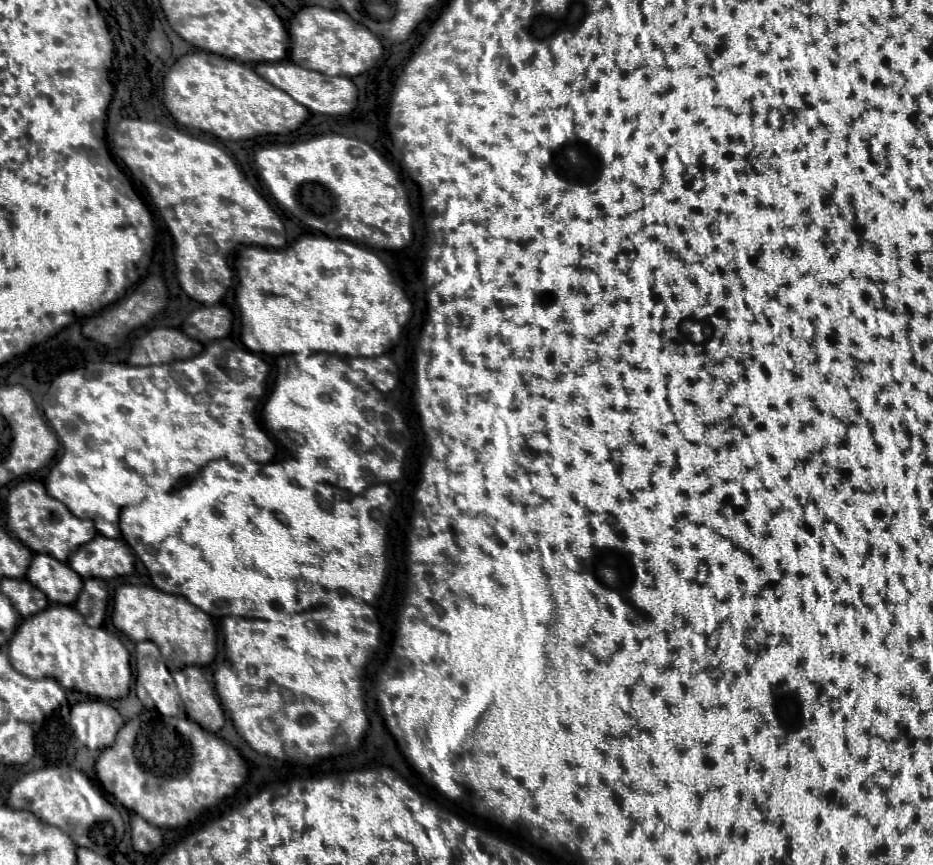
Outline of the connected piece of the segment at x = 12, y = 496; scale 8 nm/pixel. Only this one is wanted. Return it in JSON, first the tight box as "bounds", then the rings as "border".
{"bounds":[7,480,97,560],"border":[[[39,480],[19,482],[7,496],[7,530],[19,538],[33,552],[47,552],[57,560],[67,560],[81,544],[87,544],[97,536],[91,520],[73,516],[59,500],[51,498]]]}

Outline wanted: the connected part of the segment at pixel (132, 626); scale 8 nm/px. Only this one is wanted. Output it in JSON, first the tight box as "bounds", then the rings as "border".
{"bounds":[111,584,215,672],"border":[[[125,584],[115,592],[115,606],[111,618],[115,628],[127,634],[133,642],[155,642],[171,672],[185,666],[207,666],[215,658],[213,624],[209,616],[197,606],[189,604],[183,596],[165,594],[151,586]]]}

